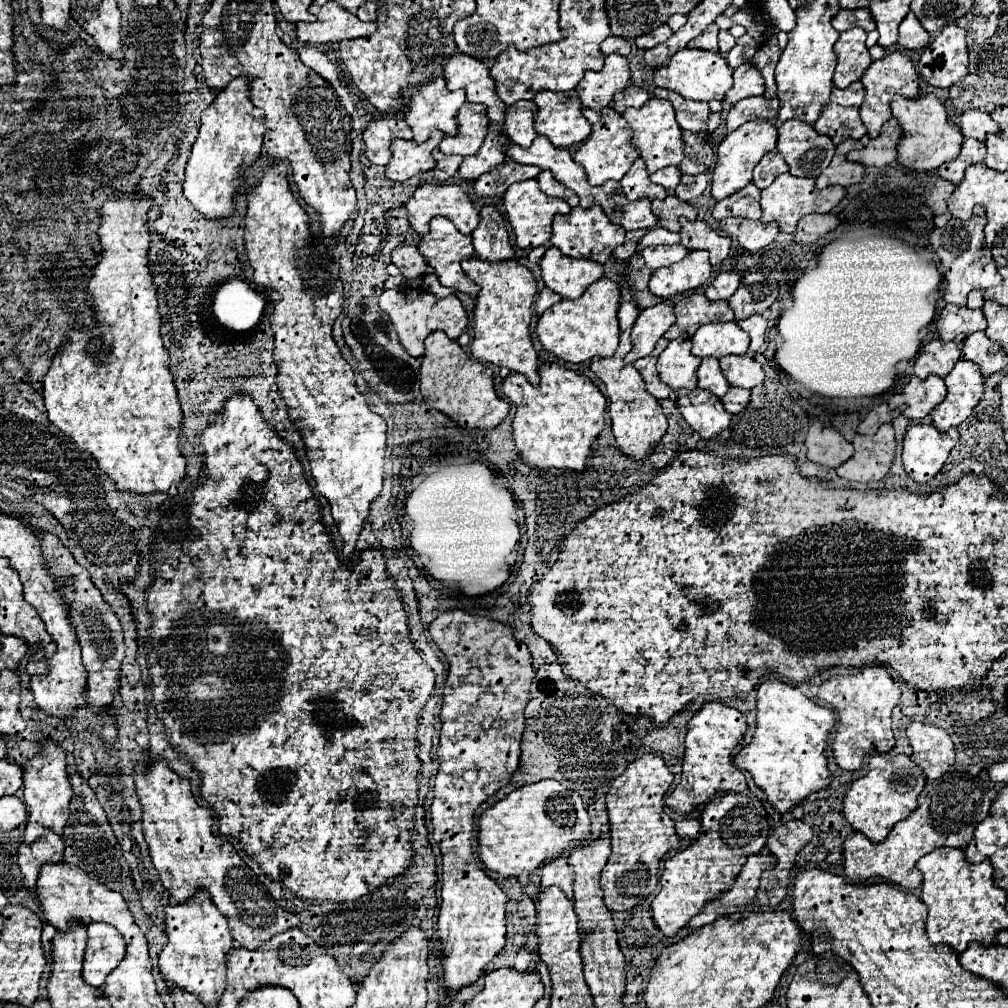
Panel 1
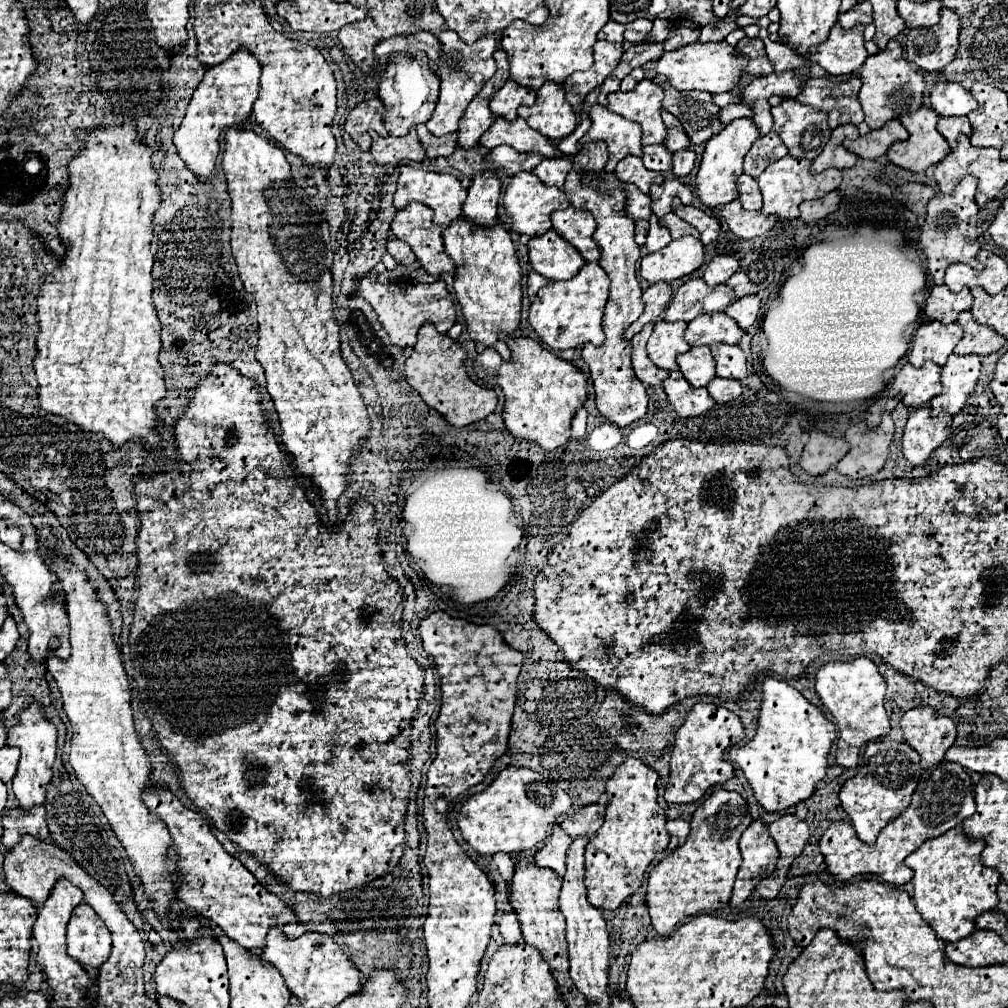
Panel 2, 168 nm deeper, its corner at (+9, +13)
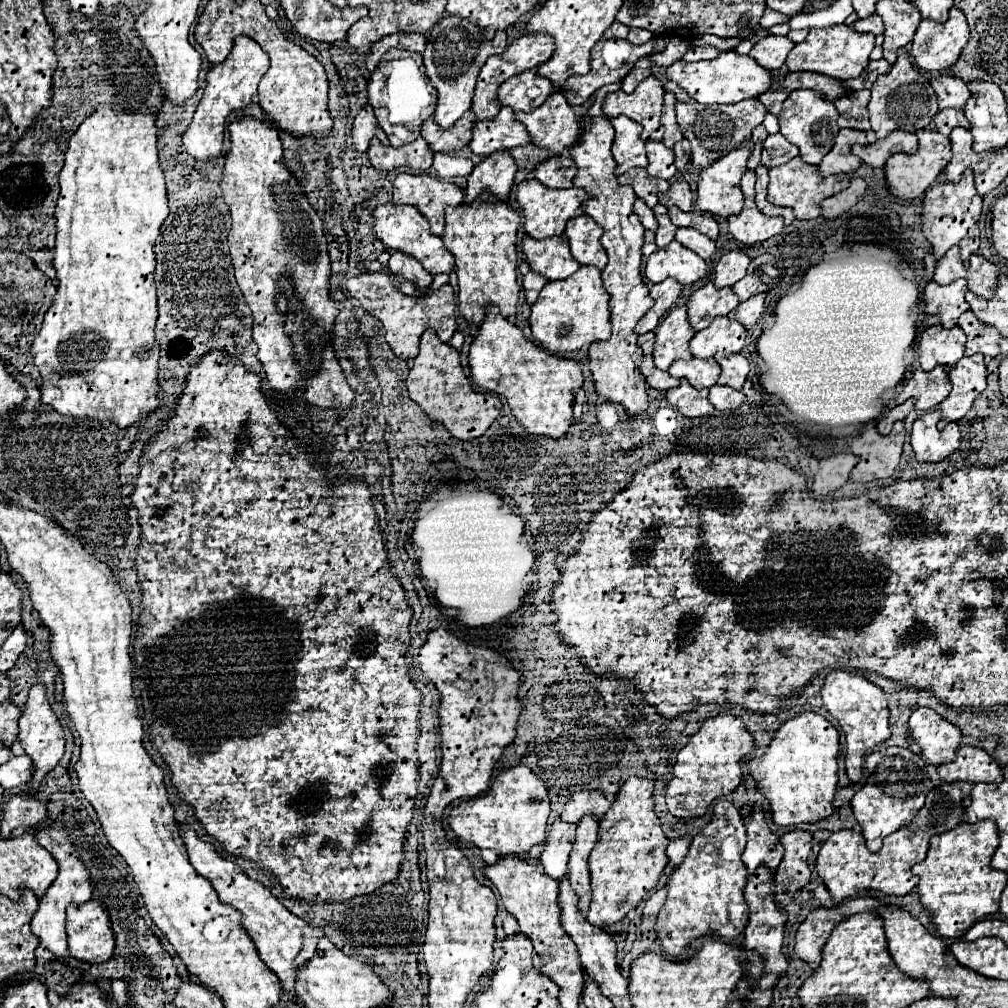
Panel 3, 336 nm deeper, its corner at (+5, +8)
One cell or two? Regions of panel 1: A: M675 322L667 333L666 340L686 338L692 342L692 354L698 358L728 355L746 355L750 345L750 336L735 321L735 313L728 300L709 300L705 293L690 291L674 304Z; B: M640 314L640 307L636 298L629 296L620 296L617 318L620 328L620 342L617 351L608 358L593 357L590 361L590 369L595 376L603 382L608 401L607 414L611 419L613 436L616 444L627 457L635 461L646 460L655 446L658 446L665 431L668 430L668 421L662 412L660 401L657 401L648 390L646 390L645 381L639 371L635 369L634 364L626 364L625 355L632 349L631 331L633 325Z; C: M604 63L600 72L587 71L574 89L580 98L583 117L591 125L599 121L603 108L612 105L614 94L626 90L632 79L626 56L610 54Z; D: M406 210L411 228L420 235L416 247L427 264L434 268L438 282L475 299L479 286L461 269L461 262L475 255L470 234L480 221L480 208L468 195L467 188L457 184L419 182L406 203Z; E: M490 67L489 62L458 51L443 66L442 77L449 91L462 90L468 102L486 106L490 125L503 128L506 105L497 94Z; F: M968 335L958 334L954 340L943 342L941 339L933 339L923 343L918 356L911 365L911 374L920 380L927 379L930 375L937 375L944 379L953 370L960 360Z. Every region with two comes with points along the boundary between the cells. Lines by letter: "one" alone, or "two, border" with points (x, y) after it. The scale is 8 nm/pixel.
A: two, border (734, 321), (703, 323), (692, 334), (691, 338)
B: one
C: one
D: two, border (420, 235), (428, 231), (428, 223), (436, 215), (443, 215), (462, 233), (469, 235)
E: one
F: one

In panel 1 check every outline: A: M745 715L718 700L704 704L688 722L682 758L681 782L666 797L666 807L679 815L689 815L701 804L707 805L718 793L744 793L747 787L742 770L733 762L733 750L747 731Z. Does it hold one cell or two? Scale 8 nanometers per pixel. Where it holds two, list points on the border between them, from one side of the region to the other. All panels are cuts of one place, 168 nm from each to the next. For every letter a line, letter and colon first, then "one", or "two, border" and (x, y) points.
A: one

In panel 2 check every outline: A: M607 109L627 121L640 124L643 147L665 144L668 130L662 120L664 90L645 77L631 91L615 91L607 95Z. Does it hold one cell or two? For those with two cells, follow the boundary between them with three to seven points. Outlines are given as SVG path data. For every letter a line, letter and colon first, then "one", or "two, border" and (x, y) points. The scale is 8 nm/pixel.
A: one

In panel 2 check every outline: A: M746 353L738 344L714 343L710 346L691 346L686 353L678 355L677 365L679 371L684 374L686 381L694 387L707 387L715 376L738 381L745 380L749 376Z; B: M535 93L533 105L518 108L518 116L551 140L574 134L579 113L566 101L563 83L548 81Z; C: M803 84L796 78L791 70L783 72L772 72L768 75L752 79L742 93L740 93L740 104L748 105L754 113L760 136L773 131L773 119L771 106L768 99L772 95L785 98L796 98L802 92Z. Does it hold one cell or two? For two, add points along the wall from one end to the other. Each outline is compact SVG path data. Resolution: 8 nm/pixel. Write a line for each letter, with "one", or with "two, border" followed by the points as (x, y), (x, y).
A: two, border (709, 346), (715, 362), (714, 370), (716, 375)
B: one
C: one

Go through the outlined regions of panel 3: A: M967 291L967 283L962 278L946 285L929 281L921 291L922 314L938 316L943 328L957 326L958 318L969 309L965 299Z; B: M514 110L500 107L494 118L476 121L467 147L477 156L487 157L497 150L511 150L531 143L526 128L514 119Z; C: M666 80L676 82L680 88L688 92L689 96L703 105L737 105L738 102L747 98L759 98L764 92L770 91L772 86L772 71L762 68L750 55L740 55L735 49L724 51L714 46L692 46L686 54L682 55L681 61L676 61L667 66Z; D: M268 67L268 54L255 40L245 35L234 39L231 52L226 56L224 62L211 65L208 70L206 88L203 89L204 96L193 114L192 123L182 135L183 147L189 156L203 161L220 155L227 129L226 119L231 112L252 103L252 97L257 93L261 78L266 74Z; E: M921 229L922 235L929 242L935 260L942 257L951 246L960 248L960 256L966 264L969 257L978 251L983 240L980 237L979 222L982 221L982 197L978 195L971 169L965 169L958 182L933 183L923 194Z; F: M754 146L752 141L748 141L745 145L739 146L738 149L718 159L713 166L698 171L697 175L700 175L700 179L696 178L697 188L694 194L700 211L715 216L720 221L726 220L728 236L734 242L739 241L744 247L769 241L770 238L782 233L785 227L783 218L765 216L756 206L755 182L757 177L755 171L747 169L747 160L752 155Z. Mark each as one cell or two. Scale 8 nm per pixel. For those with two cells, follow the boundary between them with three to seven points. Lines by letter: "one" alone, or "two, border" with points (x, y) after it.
A: one
B: one
C: two, border (725, 51), (711, 59), (699, 59), (689, 62), (681, 61)
D: one
E: one
F: two, border (747, 169), (739, 184), (743, 198), (741, 209), (725, 219)

